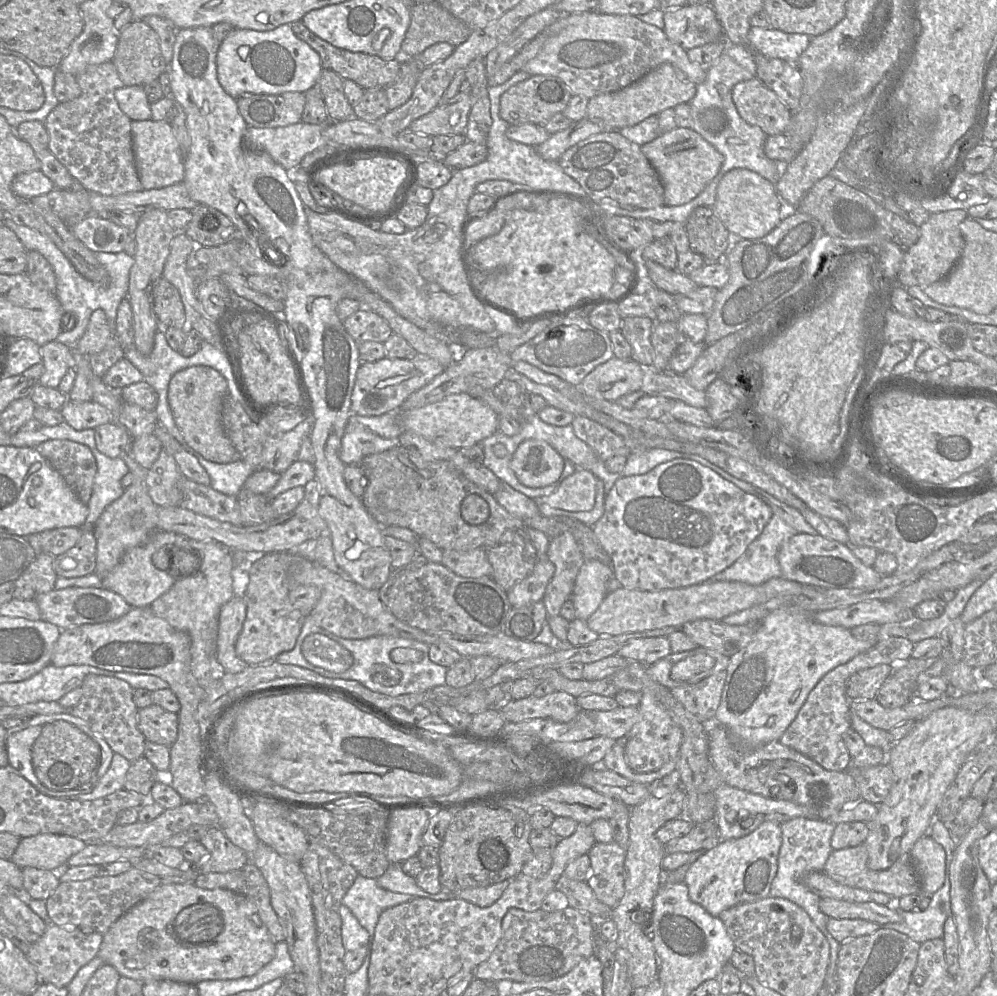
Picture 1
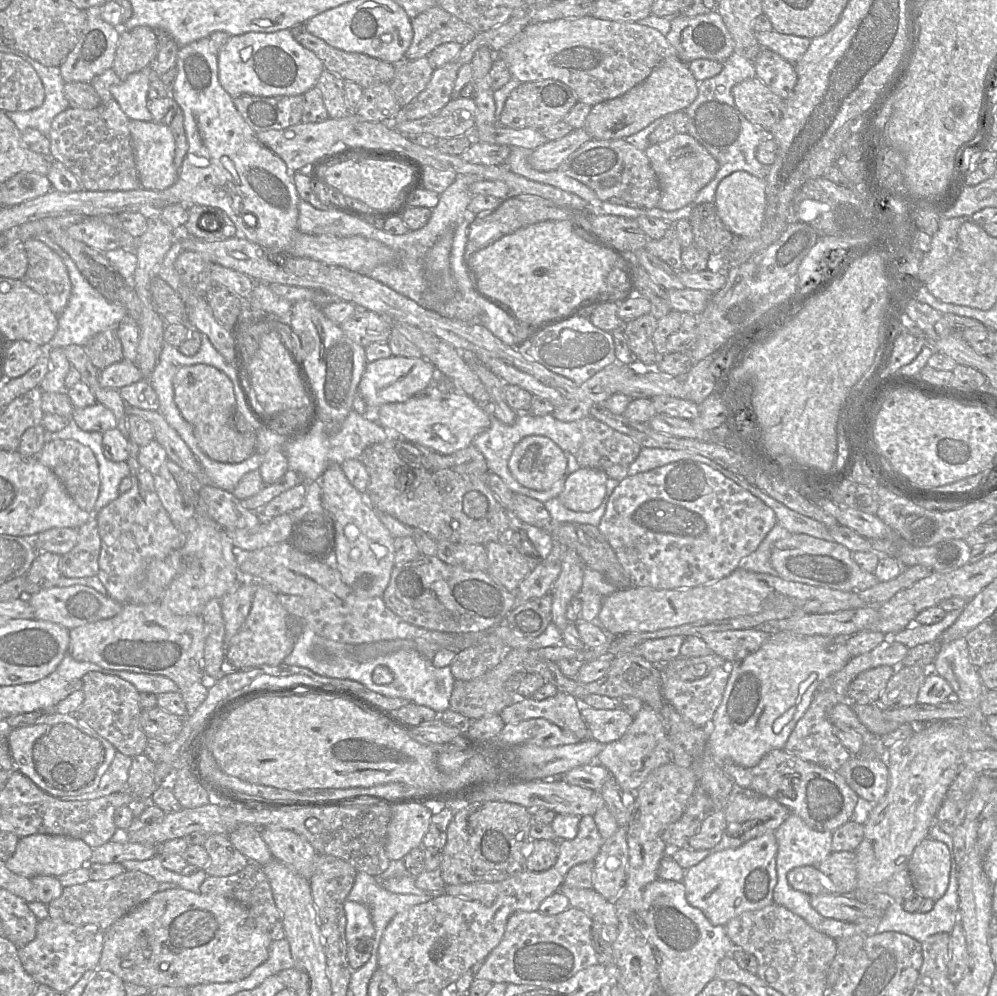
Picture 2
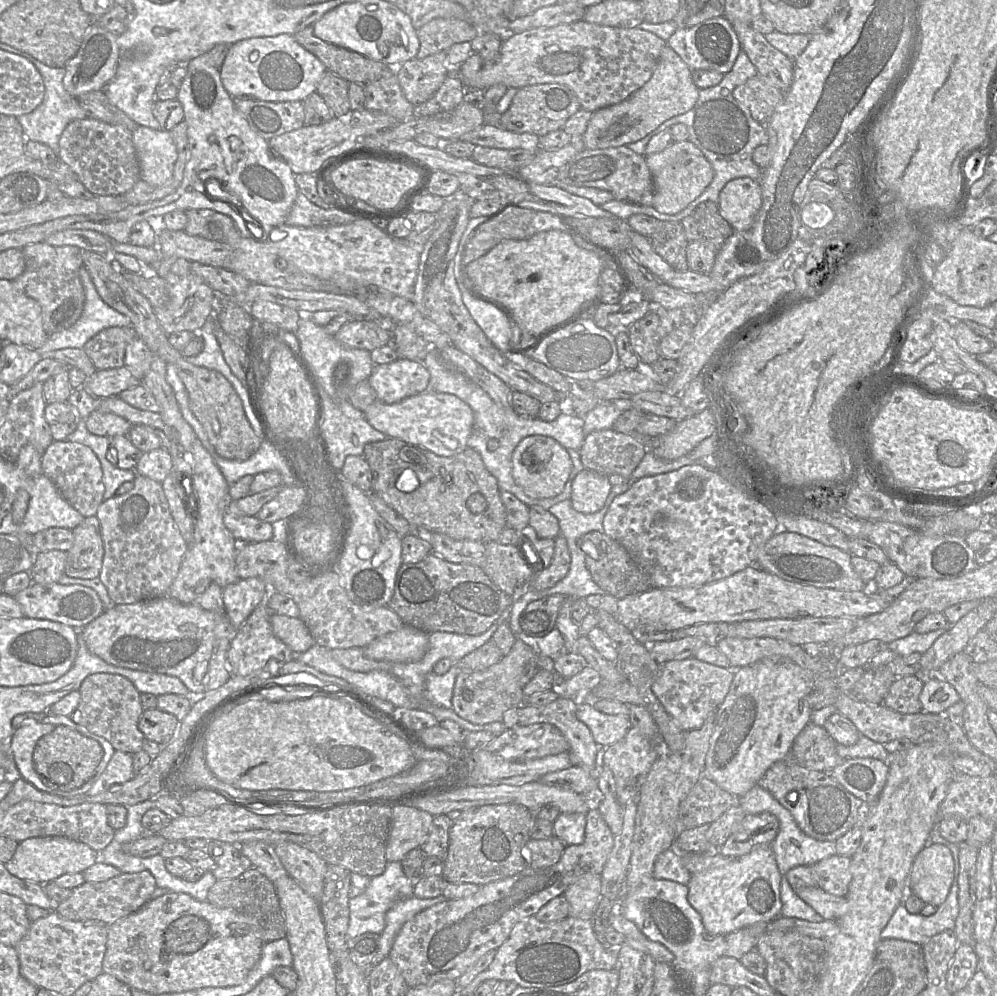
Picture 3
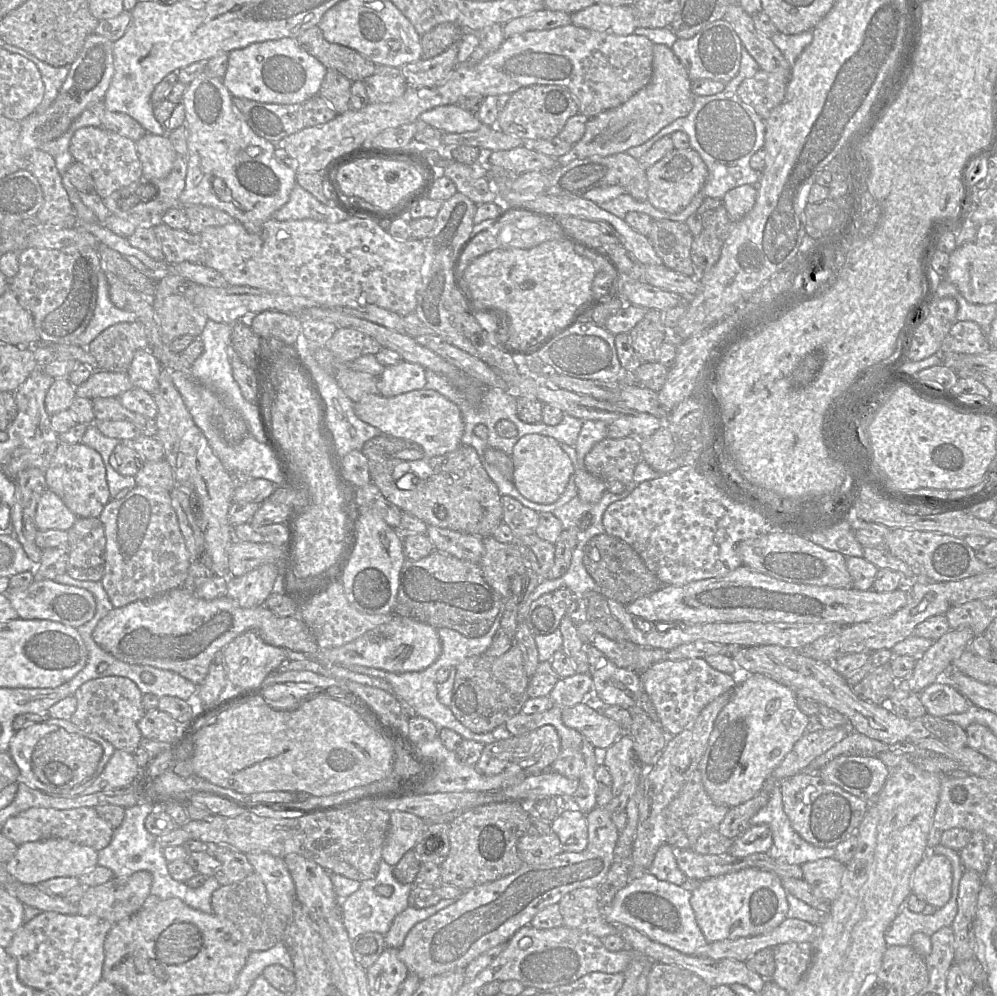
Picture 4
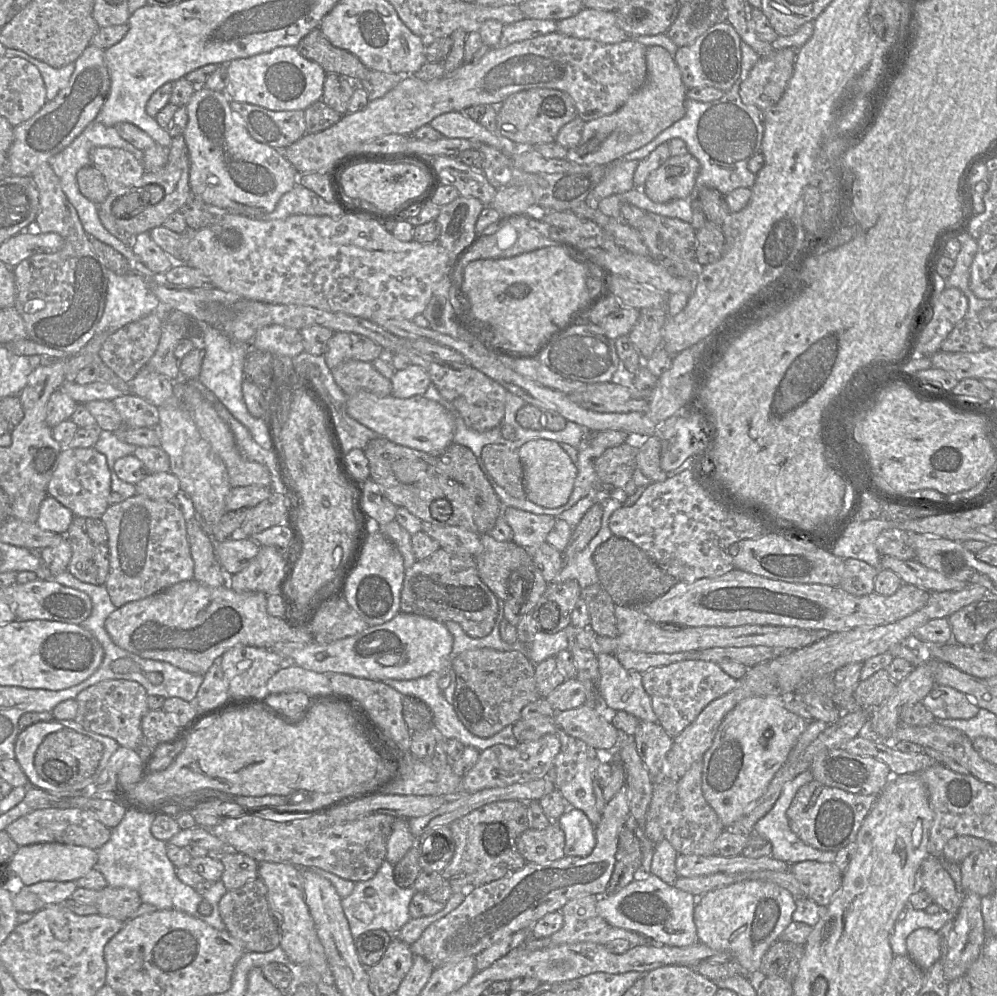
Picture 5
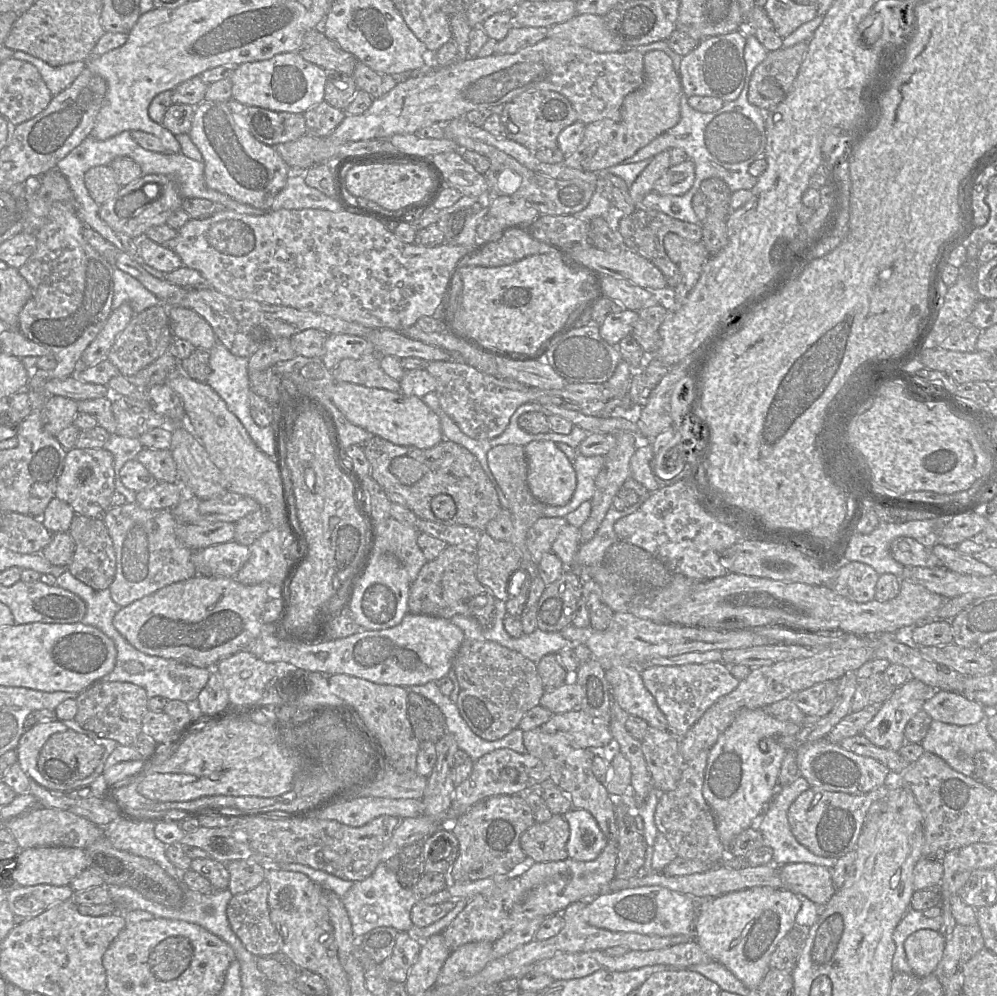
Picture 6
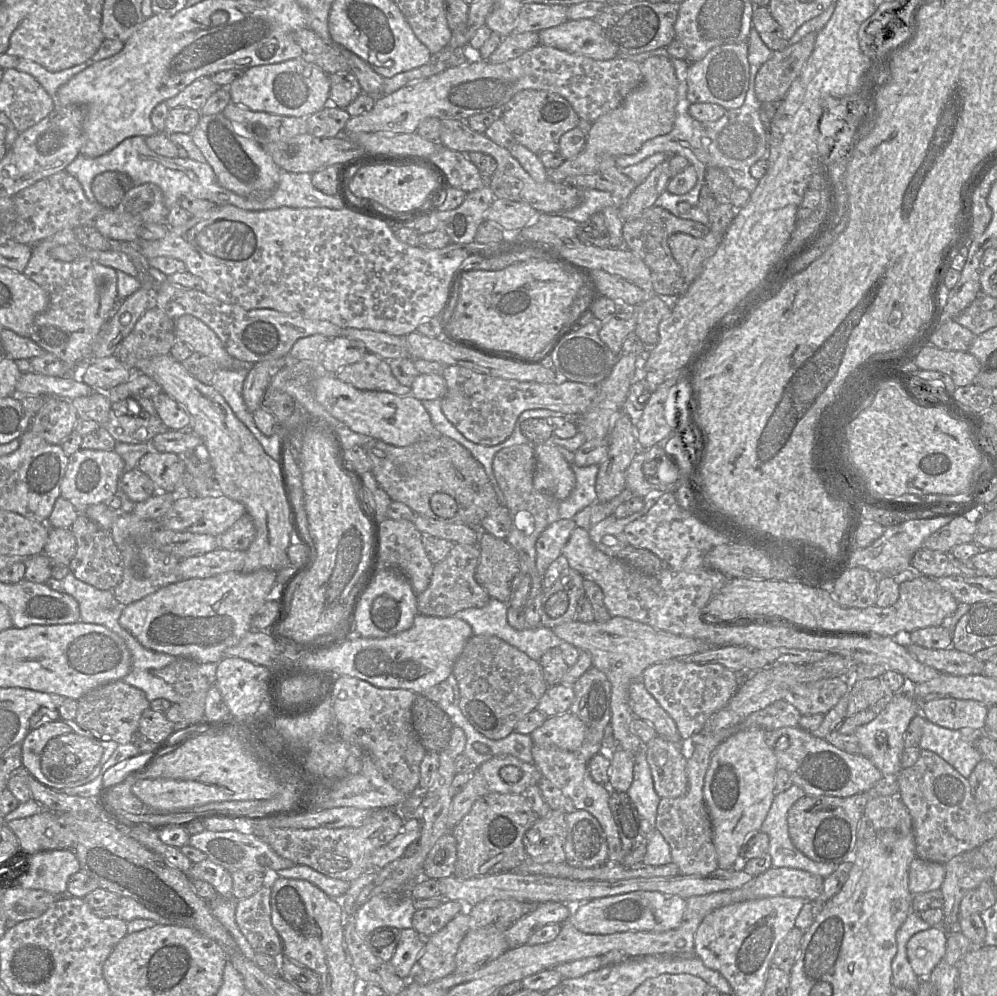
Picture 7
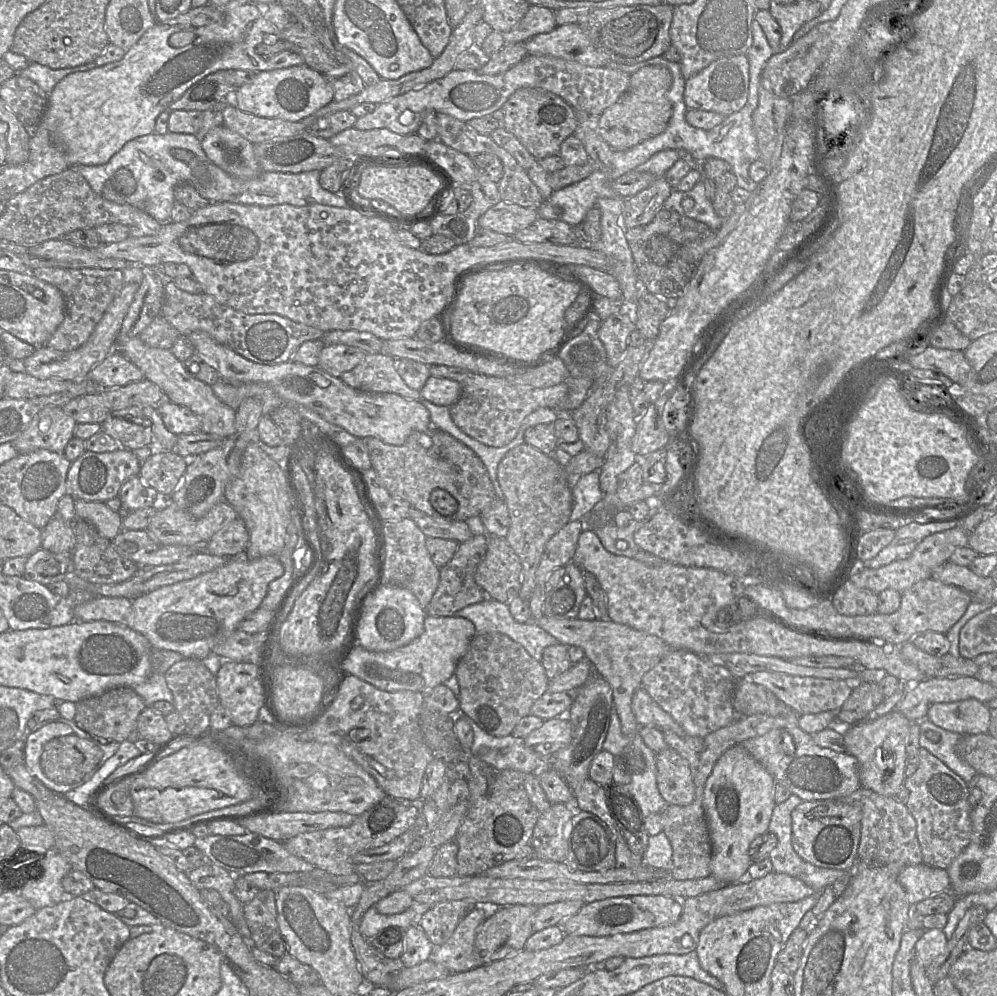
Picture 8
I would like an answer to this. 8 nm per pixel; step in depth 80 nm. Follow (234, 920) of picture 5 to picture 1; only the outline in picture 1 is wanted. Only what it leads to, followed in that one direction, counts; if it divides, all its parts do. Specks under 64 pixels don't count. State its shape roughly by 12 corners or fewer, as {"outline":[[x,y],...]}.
{"outline":[[247,862],[200,873],[193,885],[250,898],[275,943],[285,931],[260,870]]}

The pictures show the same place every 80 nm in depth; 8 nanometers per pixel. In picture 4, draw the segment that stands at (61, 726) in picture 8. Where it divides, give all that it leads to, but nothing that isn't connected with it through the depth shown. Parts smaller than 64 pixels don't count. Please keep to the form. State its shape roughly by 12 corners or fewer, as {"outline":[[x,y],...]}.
{"outline":[[30,723],[15,731],[7,751],[20,779],[45,793],[53,791],[31,768],[33,747],[57,725]]}

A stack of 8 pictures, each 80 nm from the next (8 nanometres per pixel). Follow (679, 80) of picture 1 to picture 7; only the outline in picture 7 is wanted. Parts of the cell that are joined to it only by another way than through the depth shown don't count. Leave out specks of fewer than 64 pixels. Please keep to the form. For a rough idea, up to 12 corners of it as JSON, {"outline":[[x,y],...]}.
{"outline":[[664,56],[591,124],[582,151],[549,179],[597,173],[673,128],[678,79]]}

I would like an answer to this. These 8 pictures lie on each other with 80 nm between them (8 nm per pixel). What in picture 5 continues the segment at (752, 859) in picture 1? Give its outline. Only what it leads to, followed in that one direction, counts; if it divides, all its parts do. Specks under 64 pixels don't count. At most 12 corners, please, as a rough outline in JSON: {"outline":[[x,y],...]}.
{"outline":[[749,880],[698,897],[700,943],[751,977],[795,897]]}

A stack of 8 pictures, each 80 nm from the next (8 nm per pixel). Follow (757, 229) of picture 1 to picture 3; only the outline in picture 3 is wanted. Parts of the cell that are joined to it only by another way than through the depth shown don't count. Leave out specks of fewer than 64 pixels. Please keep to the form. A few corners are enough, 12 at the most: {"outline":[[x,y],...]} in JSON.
{"outline":[[730,180],[719,212],[734,231],[748,230],[761,205],[760,183]]}

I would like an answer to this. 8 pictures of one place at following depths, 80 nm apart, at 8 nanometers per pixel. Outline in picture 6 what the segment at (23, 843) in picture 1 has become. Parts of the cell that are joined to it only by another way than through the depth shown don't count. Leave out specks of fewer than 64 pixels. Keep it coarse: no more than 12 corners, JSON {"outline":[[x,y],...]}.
{"outline":[[81,848],[20,850],[11,888],[70,885],[85,869]]}

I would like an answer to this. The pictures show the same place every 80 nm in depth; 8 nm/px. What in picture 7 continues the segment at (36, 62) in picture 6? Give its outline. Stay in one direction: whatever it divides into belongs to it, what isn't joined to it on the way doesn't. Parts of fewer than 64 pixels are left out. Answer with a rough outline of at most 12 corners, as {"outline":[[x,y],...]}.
{"outline":[[19,58],[16,68],[32,75],[55,98],[62,85],[93,63],[49,71]]}

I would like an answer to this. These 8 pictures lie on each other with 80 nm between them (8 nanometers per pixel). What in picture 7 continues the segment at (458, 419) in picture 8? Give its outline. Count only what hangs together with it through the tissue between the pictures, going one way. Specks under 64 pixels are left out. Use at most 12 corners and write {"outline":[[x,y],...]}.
{"outline":[[455,365],[444,415],[467,439],[505,441],[525,410],[570,419],[597,385],[521,382]]}

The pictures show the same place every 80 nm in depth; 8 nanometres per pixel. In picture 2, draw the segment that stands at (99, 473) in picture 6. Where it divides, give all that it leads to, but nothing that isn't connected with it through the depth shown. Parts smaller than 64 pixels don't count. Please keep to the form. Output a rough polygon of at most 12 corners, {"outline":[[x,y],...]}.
{"outline":[[72,439],[44,444],[38,460],[82,510],[99,495],[98,462]]}

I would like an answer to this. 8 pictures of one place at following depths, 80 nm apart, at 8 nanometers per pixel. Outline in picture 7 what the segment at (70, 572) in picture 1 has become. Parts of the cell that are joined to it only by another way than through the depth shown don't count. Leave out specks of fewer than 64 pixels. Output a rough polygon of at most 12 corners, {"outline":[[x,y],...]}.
{"outline":[[85,514],[70,530],[68,567],[79,580],[113,590],[123,560],[110,532]]}

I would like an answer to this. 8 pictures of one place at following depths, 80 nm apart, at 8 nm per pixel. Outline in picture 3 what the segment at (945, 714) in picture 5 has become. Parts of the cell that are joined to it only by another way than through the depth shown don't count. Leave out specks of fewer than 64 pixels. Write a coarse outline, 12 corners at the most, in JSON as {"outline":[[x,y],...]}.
{"outline":[[938,675],[924,677],[924,713],[942,713],[960,701]]}

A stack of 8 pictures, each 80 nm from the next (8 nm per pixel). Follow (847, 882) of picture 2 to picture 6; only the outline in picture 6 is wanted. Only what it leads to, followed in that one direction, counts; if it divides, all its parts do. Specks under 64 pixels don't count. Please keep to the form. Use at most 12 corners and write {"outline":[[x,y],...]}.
{"outline":[[778,866],[783,889],[824,906],[836,893],[829,868]]}

